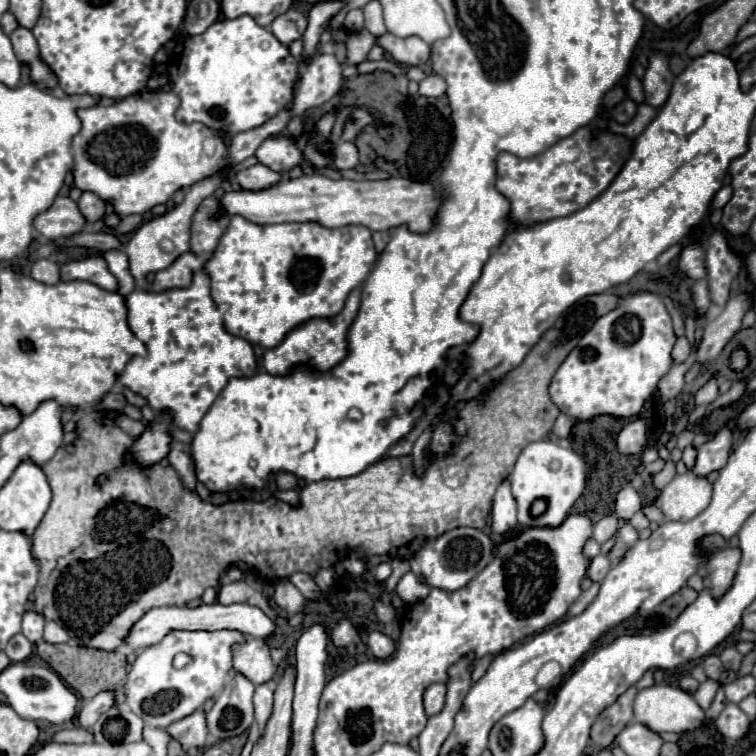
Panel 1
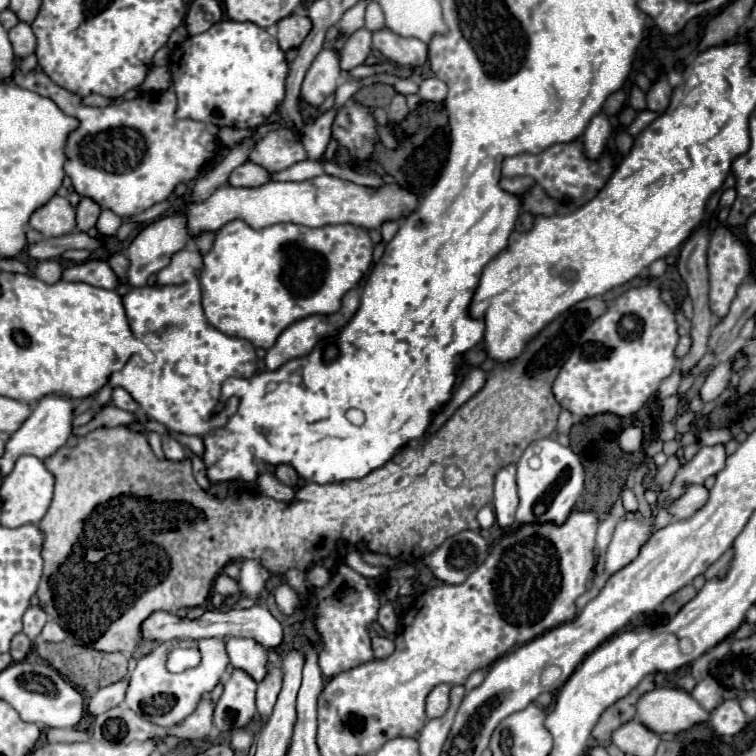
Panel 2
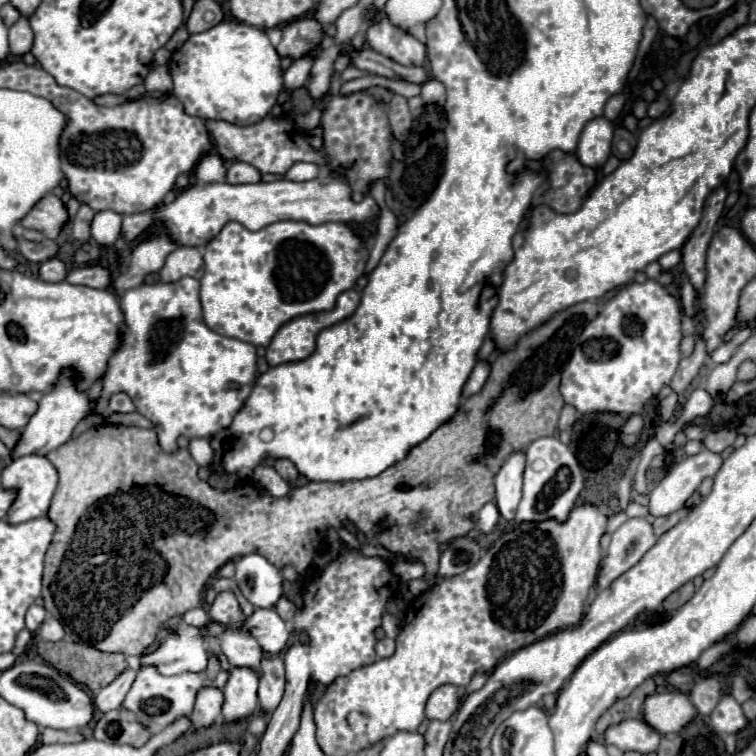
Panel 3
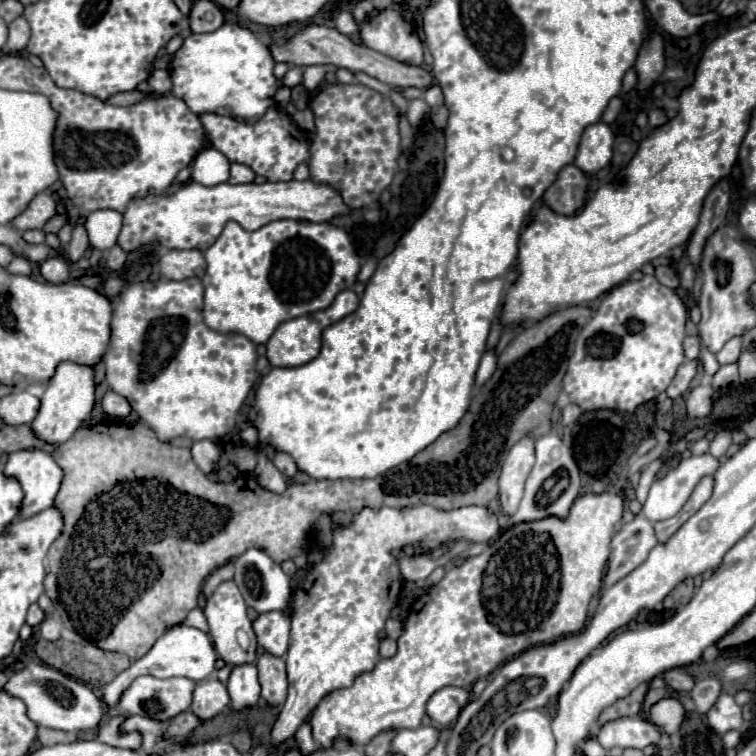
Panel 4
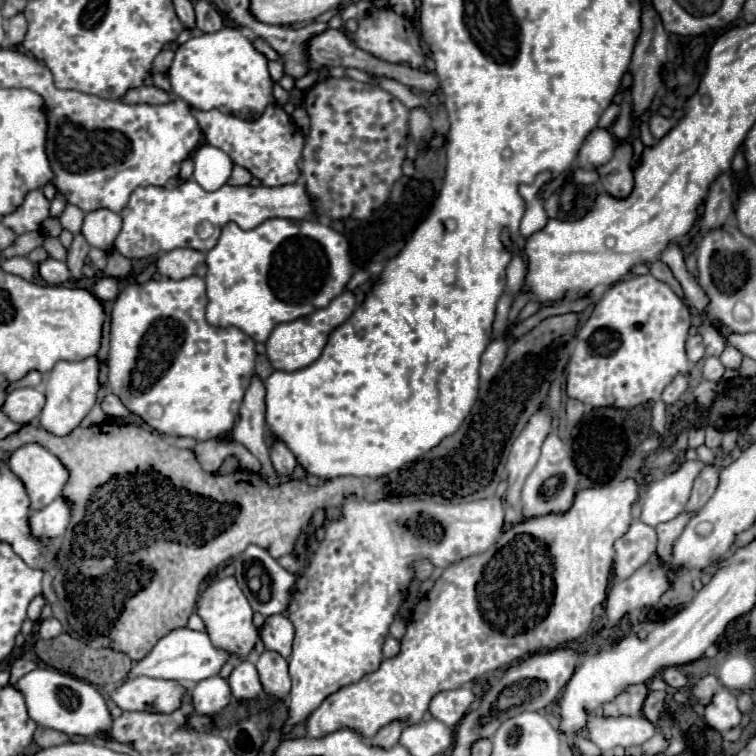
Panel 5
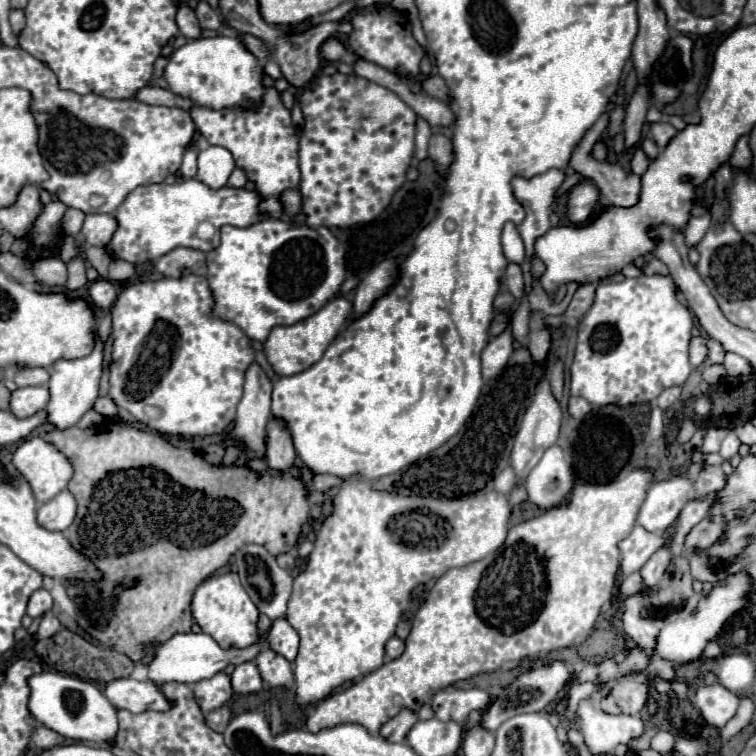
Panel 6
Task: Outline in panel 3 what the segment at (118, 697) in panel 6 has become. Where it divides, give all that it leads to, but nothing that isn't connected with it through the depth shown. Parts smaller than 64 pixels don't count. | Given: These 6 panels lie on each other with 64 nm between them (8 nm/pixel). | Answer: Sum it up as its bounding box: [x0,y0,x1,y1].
[124,652,222,728]

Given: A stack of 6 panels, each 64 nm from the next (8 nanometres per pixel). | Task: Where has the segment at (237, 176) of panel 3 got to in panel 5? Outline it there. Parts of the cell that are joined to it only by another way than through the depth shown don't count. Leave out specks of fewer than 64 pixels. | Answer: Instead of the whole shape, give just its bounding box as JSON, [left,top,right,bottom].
[230,166,252,186]

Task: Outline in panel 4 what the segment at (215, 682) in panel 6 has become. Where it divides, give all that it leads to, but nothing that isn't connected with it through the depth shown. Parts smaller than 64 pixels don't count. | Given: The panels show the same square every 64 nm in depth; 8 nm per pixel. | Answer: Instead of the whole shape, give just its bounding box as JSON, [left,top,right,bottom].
[192,680,230,722]

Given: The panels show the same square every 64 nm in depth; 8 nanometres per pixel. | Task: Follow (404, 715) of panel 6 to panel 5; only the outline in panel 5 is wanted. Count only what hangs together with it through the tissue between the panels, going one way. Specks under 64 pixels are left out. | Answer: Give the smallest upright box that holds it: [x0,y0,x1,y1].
[370,722,402,748]

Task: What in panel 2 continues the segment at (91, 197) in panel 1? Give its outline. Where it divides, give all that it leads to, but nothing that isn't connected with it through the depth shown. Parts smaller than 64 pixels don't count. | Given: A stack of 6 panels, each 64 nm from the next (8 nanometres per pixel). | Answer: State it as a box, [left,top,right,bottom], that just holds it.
[76,196,102,232]

